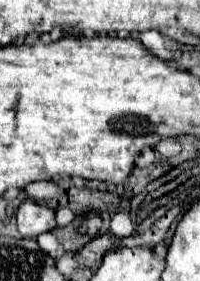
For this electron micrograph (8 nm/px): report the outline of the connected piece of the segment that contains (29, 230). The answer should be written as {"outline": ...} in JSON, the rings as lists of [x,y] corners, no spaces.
{"outline":[[[23,201],[17,211],[17,227],[23,237],[35,239],[37,235],[53,231],[57,227],[55,211],[49,205],[41,205],[35,201]]]}

